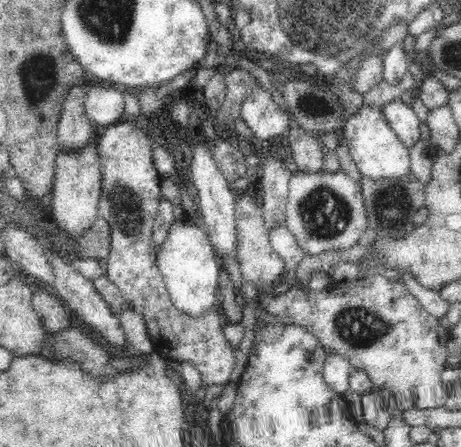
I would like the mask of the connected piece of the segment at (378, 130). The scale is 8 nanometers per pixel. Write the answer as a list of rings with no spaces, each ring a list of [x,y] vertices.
[[[365,103],[346,119],[341,131],[351,158],[357,164],[360,173],[371,179],[398,179],[410,172],[410,151],[398,138],[382,114],[382,107],[369,106]]]

